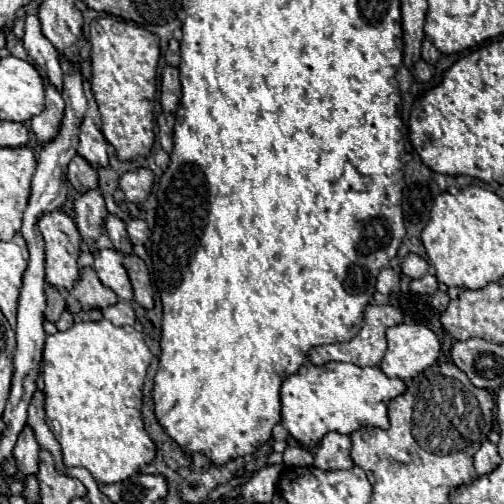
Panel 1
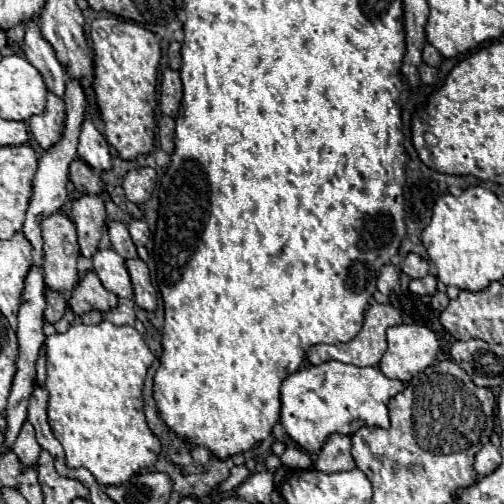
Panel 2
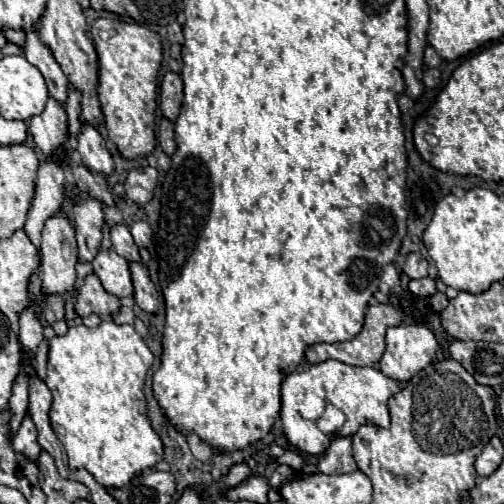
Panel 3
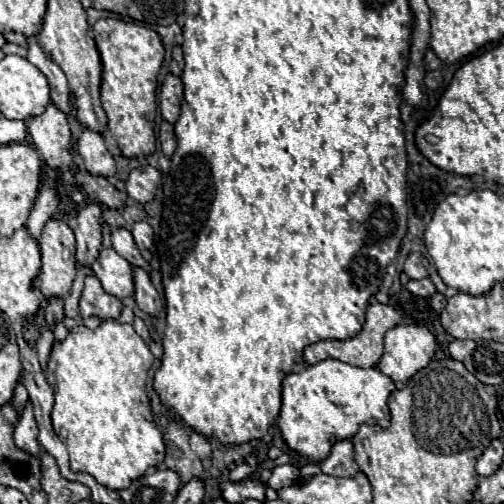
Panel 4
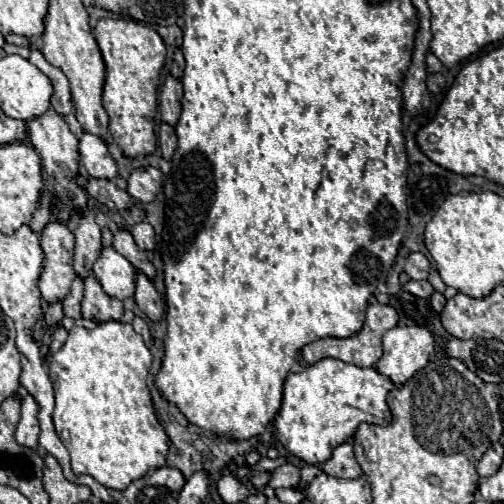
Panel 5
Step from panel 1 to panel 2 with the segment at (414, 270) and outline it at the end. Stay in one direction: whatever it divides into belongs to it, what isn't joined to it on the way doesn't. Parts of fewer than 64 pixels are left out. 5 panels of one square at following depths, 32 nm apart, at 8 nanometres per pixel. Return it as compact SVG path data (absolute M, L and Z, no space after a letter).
M408 254L402 264L402 272L410 278L424 278L428 274L428 262L418 254Z

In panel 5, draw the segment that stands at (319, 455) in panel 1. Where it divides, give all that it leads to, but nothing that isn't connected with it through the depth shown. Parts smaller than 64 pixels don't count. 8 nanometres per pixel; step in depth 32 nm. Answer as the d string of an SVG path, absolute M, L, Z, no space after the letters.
M344 442L344 444L338 444L332 452L332 458L326 460L322 464L322 470L330 476L336 476L336 478L358 478L362 476L362 470L354 458L354 452L352 452L352 444Z

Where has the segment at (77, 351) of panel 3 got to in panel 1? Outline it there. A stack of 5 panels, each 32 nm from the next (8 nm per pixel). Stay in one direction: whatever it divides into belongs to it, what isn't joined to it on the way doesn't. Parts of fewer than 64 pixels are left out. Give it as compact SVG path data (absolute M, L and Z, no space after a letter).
M106 318L98 322L80 322L46 338L42 374L46 384L46 424L62 446L66 466L82 466L96 478L96 482L112 484L126 480L154 460L156 446L146 434L140 414L142 386L150 360L152 354L140 332L136 332L132 326L114 326Z

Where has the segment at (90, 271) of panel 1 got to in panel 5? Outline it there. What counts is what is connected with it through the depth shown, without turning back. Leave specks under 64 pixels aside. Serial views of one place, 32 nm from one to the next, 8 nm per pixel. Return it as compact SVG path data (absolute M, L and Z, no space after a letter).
M88 276L84 280L82 318L92 318L92 320L98 320L98 322L120 320L122 310L124 310L122 302L118 298L108 296L94 276Z

